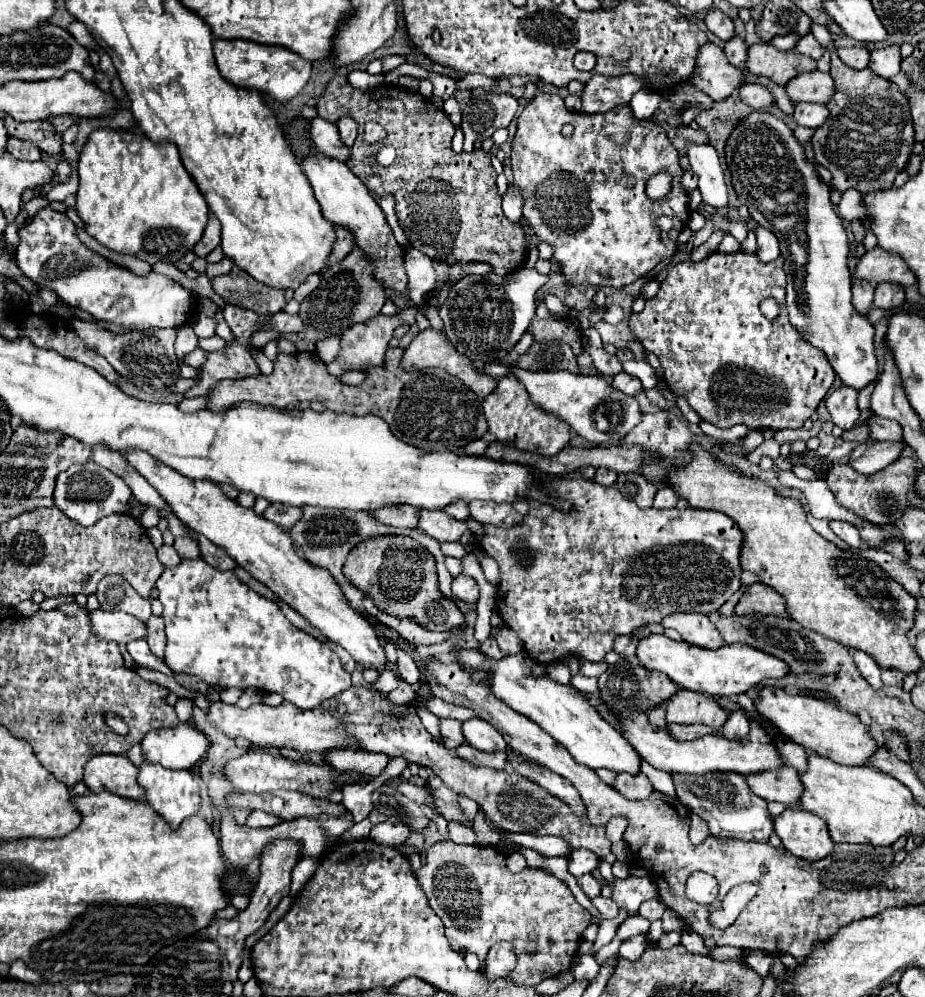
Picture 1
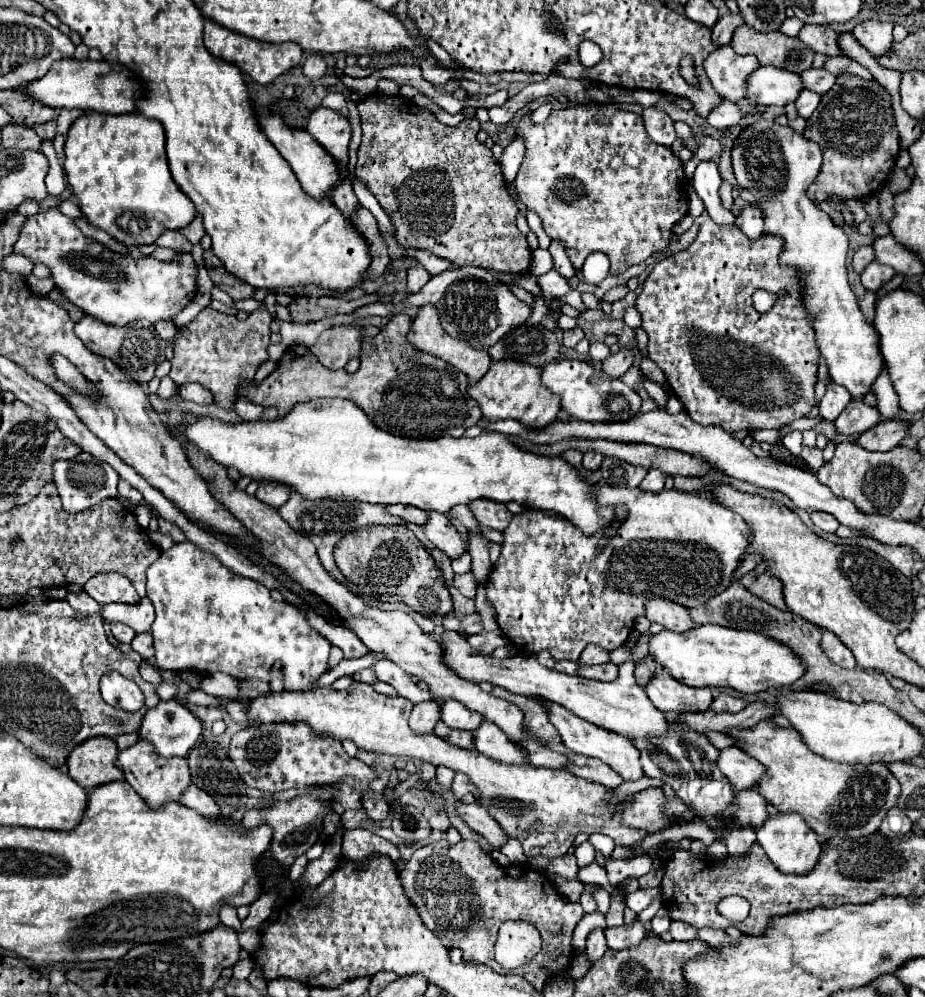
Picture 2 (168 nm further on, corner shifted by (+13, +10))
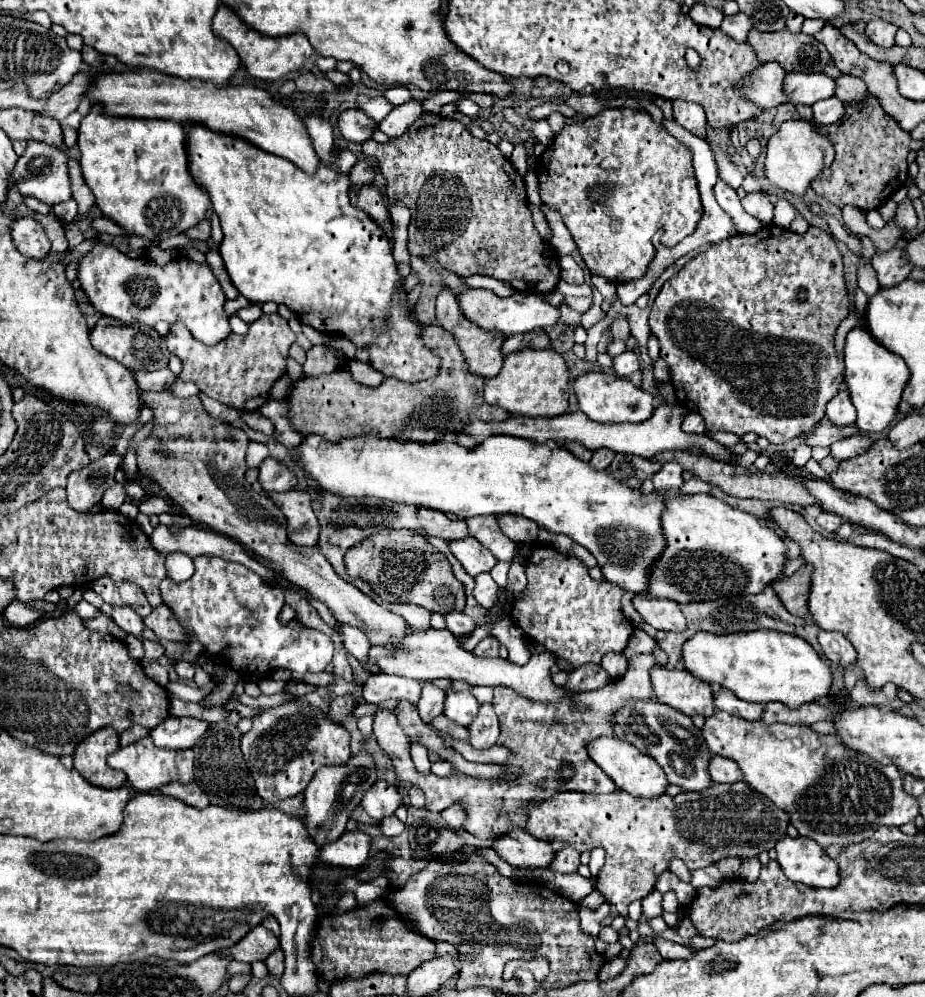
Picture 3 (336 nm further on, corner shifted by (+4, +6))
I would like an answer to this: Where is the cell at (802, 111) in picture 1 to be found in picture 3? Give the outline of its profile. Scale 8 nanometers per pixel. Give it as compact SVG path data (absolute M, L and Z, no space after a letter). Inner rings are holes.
M827 98L813 104L813 120L817 124L835 124L845 116L845 104L841 100Z

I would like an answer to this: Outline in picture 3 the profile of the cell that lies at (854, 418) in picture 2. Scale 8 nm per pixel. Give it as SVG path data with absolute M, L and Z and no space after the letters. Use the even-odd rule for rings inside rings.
M817 424L813 432L807 434L807 440L805 444L807 446L831 446L833 442L845 438L845 436L851 436L851 434L857 434L857 426L851 424L851 426L845 426L845 428L837 428L837 426L821 426Z

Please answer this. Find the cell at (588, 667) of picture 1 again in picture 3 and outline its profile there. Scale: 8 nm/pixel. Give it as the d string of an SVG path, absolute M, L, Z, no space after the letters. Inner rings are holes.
M619 652L619 654L605 654L603 660L601 660L601 666L613 680L617 680L617 678L621 678L627 672L629 662L627 662L625 654Z

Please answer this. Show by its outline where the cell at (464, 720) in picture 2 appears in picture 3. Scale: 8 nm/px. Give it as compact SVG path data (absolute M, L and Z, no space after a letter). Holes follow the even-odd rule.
M447 690L445 694L445 716L451 718L453 722L461 724L461 726L469 726L471 720L477 716L479 710L479 702L475 700L475 696L469 690Z

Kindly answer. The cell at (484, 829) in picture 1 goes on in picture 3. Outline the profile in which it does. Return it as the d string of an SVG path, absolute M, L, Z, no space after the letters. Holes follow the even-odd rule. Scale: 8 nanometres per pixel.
M454 804L453 806L443 810L441 815L447 825L452 828L461 827L465 821L465 812L463 812L460 804Z

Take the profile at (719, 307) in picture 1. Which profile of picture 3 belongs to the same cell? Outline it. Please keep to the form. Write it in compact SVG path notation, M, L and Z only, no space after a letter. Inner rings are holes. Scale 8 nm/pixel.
M773 224L763 226L757 234L751 234L751 236L737 234L719 244L711 244L707 252L703 252L703 254L695 256L691 262L687 262L687 266L683 270L679 270L677 276L673 276L671 280L667 280L663 284L659 296L653 302L651 314L649 314L649 326L651 326L651 332L659 340L661 358L669 364L669 370L671 370L671 382L675 388L677 402L691 412L699 412L703 416L709 432L719 430L719 432L731 432L737 436L753 432L757 436L767 438L771 444L789 442L791 438L801 436L803 432L809 432L813 426L817 426L819 420L825 416L827 402L841 390L841 386L845 382L845 376L843 376L845 366L843 366L843 360L837 356L835 342L833 342L837 326L849 312L849 298L847 298L847 290L843 284L843 274L845 274L843 260L841 260L841 252L839 252L835 240L831 238L831 234L827 234L815 226L811 226L805 234L795 234L787 228L779 228ZM801 286L811 286L811 292L807 294L805 300L799 300ZM679 304L681 304L681 320L675 318L675 310L679 308Z

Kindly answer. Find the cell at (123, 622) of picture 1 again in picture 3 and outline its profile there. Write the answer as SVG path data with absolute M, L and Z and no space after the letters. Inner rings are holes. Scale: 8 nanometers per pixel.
M165 604L153 608L153 612L143 618L143 622L157 636L157 640L183 642L187 638L187 630L179 624L179 618Z

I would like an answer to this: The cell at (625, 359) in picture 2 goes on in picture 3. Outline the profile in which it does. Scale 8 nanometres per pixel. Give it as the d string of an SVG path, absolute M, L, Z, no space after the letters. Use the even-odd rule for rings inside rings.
M627 350L627 352L619 354L619 356L615 356L613 358L613 368L615 368L617 376L621 376L621 378L631 376L633 372L639 370L639 356L637 356L637 352Z

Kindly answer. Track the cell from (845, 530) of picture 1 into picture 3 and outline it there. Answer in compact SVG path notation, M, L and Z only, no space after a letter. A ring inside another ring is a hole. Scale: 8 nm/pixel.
M819 512L817 514L817 524L821 528L825 528L827 532L835 532L843 524L843 518L837 516L837 514L831 514L831 512Z

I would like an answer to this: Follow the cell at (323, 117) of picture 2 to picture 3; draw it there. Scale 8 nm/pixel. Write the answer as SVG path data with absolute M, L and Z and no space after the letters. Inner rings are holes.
M353 108L345 110L339 116L339 130L345 140L361 144L373 136L373 130L377 130L377 122L371 116L367 116L363 110Z

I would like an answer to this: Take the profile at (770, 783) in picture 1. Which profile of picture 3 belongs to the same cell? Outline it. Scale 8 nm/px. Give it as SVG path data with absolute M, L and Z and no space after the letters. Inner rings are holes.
M713 756L709 764L709 776L713 782L739 782L741 780L741 770L733 760L727 760L723 756Z

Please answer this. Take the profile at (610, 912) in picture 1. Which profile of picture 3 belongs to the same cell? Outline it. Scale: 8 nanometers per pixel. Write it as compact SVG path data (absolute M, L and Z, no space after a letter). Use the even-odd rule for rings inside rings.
M601 904L597 910L589 910L581 906L579 914L581 914L581 932L597 938L601 930L601 922L609 916L609 904Z

